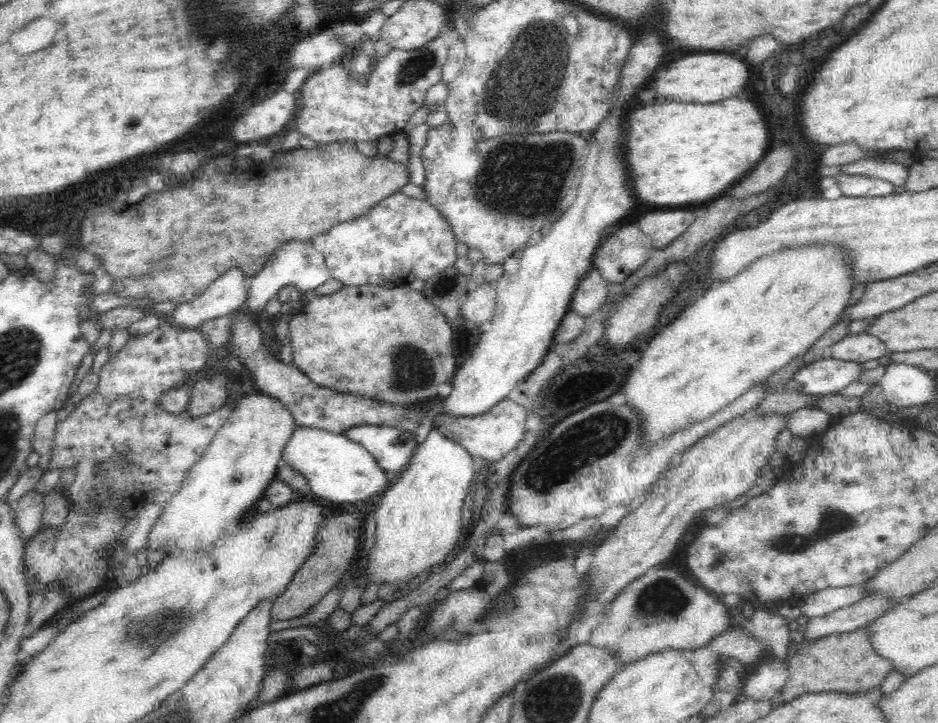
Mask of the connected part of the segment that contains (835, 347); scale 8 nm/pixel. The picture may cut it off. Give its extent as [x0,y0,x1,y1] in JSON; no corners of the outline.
[829,334,887,363]

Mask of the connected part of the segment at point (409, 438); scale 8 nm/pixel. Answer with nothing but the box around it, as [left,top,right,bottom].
[344,426,420,474]

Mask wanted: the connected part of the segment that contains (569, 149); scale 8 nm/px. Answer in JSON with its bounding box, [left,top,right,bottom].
[422,121,592,264]

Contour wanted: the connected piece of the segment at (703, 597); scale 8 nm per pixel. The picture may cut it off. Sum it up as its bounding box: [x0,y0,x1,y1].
[587,567,732,665]

